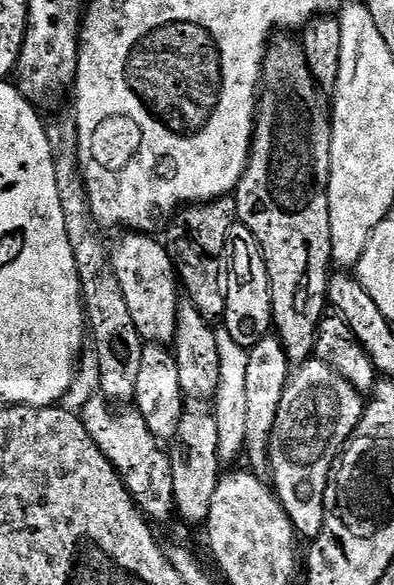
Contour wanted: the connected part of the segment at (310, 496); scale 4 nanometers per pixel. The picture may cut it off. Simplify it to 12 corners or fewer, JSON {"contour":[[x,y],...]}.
{"contour":[[311,359],[287,382],[271,474],[300,538],[329,521],[364,398]]}

